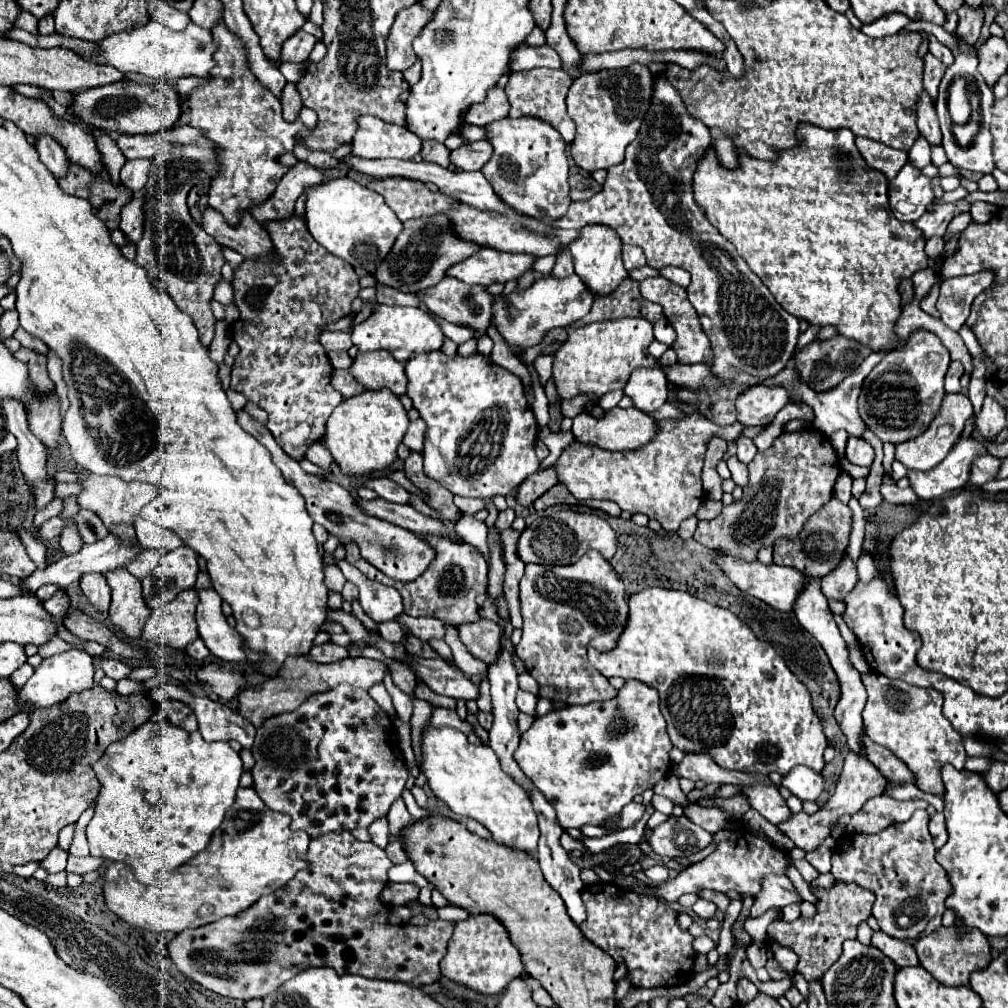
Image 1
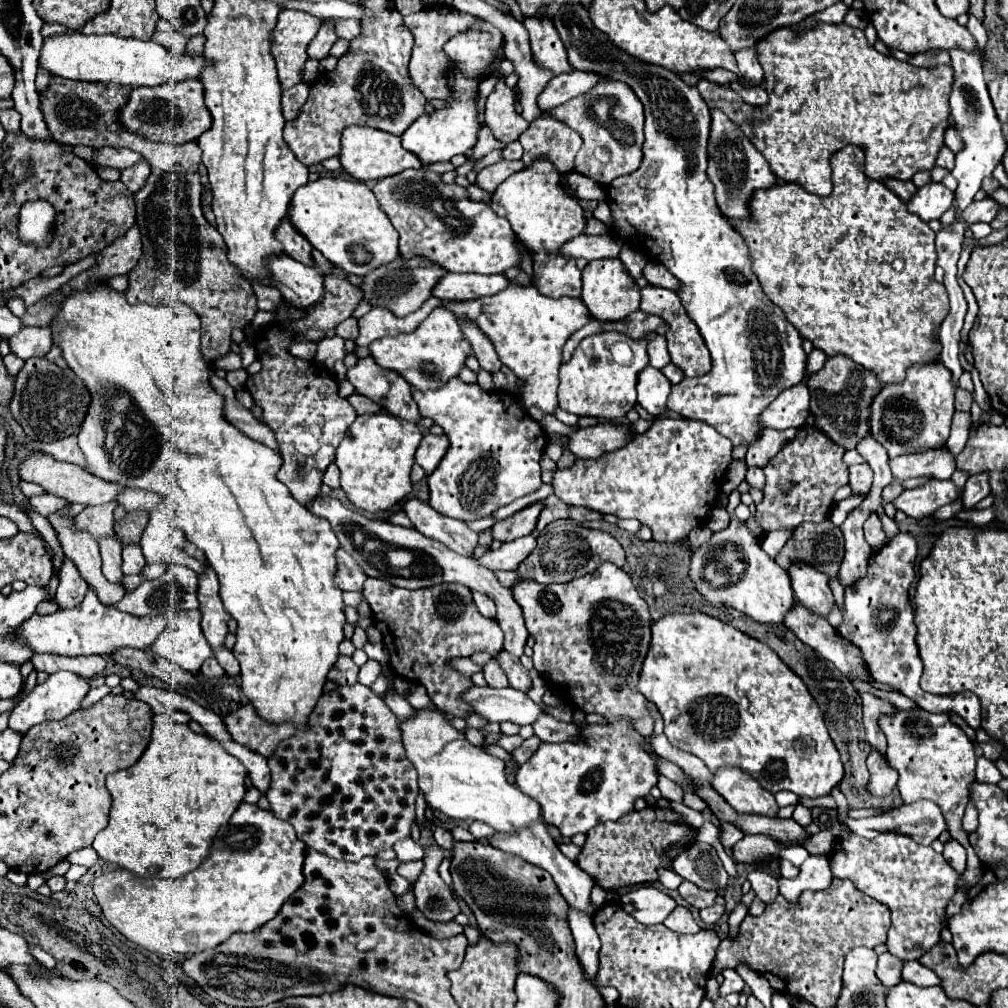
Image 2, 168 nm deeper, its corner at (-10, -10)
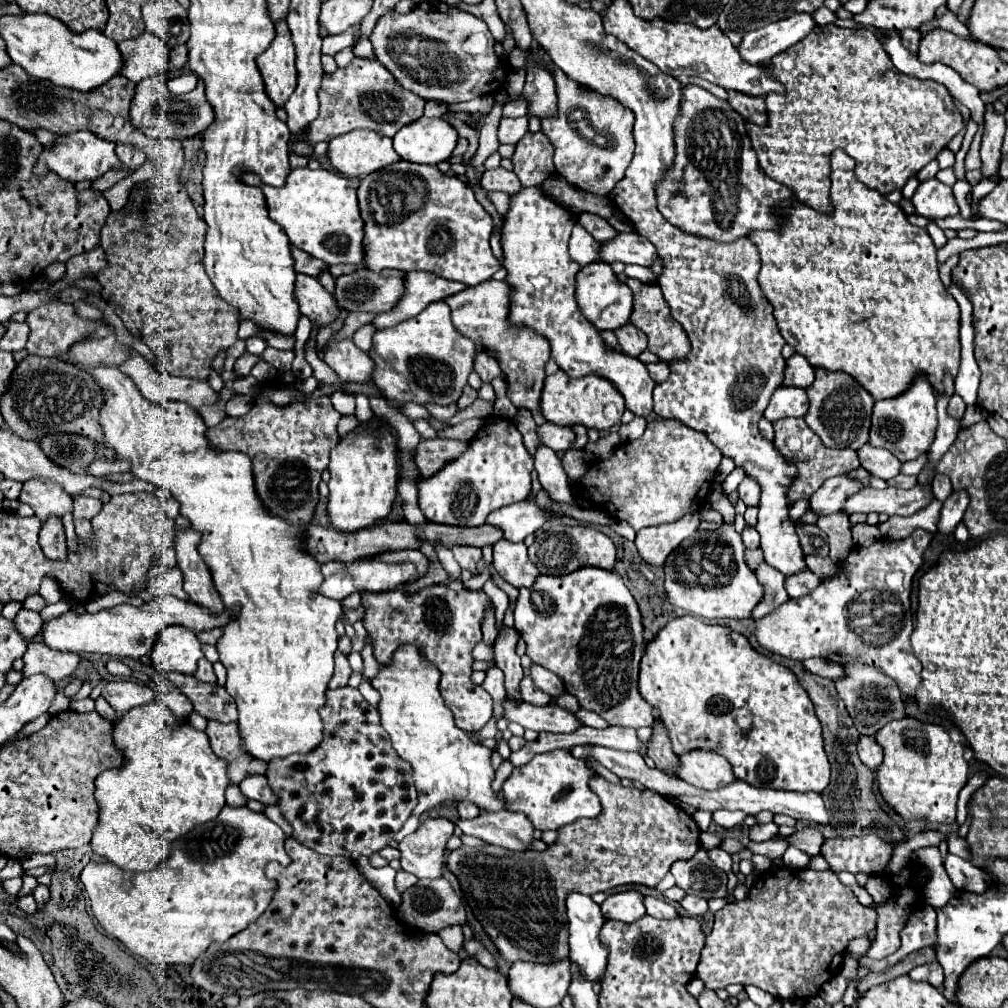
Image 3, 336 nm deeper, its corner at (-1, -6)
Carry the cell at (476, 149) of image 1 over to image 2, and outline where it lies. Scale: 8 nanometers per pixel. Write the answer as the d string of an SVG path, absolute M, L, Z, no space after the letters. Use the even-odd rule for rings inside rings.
M498 161L494 165L488 165L484 167L482 171L478 171L478 177L476 177L476 185L480 185L482 189L488 189L490 193L504 181L508 179L512 173L520 171L524 167L522 161Z

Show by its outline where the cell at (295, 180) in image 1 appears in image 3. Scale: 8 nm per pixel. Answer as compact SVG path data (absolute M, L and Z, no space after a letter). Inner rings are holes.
M293 247L293 249L291 249L291 255L293 255L293 259L295 259L295 271L297 271L297 273L311 275L311 277L319 279L319 275L321 275L323 271L329 271L329 267L327 267L325 261L317 261L315 257L303 253L301 249L295 249L295 247Z

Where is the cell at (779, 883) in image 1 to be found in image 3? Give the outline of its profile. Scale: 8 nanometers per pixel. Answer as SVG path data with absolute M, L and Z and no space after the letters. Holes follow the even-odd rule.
M711 849L709 851L709 859L723 871L731 871L731 855L723 849Z

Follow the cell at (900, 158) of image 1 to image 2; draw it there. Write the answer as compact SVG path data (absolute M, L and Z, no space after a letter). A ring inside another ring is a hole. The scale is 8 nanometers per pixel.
M886 177L884 185L888 185L888 189L892 189L902 201L908 201L912 191L916 189L916 185L912 181L900 181L900 179L894 179L894 177Z

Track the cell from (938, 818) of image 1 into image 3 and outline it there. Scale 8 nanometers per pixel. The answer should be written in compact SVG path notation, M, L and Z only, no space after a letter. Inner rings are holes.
M951 853L947 855L945 871L947 871L947 875L949 875L955 889L981 895L991 887L989 875L983 869L973 867L969 861L965 861L957 855L951 855Z

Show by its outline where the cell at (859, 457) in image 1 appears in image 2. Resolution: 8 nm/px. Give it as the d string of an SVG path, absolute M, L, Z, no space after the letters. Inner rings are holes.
M860 463L850 467L850 487L854 493L868 493L872 485L872 469L868 463Z

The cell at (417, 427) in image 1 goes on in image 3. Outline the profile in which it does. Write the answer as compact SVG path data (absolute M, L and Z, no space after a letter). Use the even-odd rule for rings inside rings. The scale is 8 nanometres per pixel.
M421 439L419 453L415 455L415 463L419 465L425 477L433 477L439 473L447 463L455 461L467 449L465 441L455 439Z

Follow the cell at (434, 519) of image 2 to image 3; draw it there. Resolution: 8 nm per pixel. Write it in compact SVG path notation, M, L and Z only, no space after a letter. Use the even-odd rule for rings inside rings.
M455 545L453 549L455 553L455 559L459 561L461 569L467 569L471 571L473 575L479 575L479 569L477 569L477 563L481 561L481 549L471 549L471 547L463 547L463 545Z

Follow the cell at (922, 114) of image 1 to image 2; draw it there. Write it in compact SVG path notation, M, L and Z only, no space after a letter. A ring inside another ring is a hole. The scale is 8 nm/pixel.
M946 145L940 147L940 153L938 153L938 159L936 159L936 165L946 167L946 169L952 169L952 165L954 165L954 153L952 153Z

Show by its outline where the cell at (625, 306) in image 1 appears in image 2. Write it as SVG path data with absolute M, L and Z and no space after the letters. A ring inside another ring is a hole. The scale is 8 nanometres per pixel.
M636 311L632 315L628 315L624 321L606 321L600 323L604 331L620 331L620 333L628 333L630 337L644 337L650 331L656 331L658 335L666 335L668 333L668 323L660 317L652 317L644 311Z

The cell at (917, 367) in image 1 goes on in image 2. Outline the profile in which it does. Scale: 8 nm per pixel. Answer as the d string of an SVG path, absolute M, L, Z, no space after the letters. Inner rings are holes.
M942 361L926 365L912 365L906 371L906 379L894 385L882 385L880 393L870 405L872 435L886 447L890 457L904 453L920 453L944 445L950 433L950 421L954 409L954 381L952 373Z

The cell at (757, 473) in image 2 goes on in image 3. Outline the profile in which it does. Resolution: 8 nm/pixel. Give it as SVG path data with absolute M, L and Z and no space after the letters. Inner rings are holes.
M747 477L739 485L739 497L747 507L757 507L759 505L759 485L755 481L747 481Z

